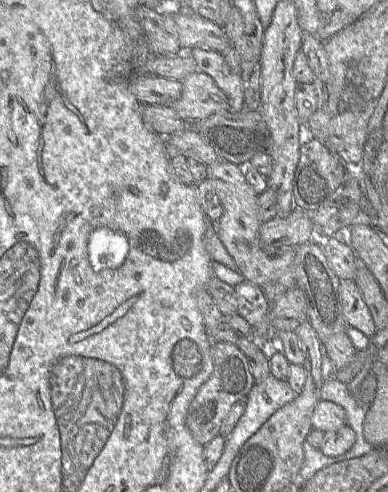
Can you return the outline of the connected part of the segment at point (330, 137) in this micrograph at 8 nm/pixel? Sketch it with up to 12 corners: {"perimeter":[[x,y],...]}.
{"perimeter":[[317,111],[304,129],[344,164],[364,154],[372,112]]}

